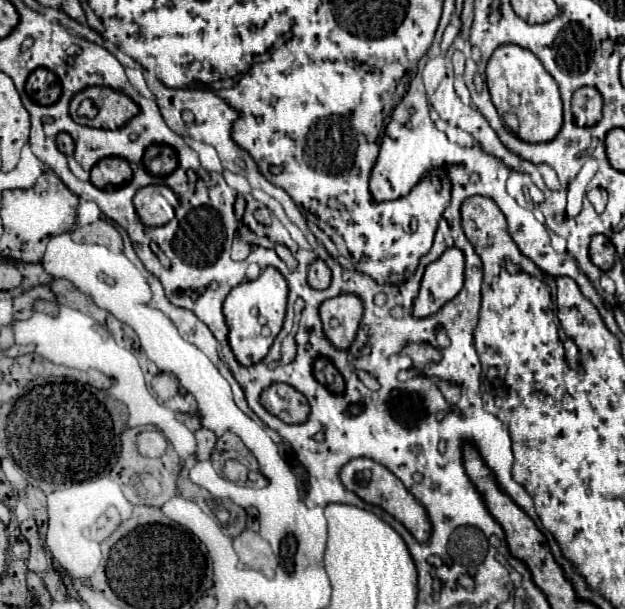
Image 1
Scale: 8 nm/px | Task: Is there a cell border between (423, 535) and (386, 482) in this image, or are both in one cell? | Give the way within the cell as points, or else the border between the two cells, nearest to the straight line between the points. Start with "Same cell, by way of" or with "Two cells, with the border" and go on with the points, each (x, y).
Same cell, by way of (409, 510)

